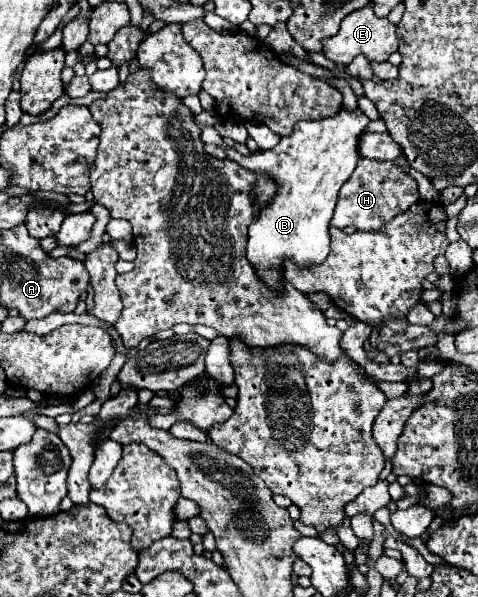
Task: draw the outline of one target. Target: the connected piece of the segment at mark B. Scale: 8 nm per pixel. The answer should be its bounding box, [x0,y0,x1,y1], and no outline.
[200,109,370,295]

